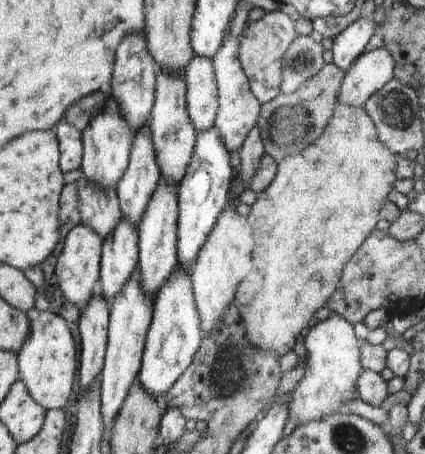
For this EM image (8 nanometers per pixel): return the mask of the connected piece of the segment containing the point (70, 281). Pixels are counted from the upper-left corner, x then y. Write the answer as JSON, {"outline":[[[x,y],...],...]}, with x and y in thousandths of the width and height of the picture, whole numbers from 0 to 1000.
{"outline":[[[186,491],[174,496],[155,520],[146,555],[129,573],[129,606],[151,645],[151,652],[188,683],[202,678],[207,665],[216,661],[216,634],[231,617],[231,595],[235,595],[240,540],[245,524],[224,504],[205,493]]]}

